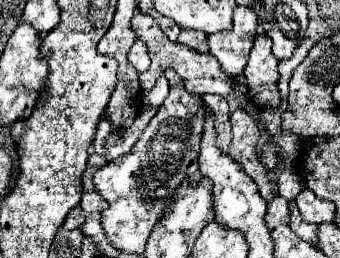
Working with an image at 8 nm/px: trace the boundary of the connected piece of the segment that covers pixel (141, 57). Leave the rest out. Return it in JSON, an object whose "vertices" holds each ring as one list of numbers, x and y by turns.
{"vertices":[[138,40,138,42,132,46,128,60,130,60,130,64,136,68,136,72,146,72,146,70,148,70,148,66,150,66,150,56,148,56,146,44,142,44,142,40]]}

